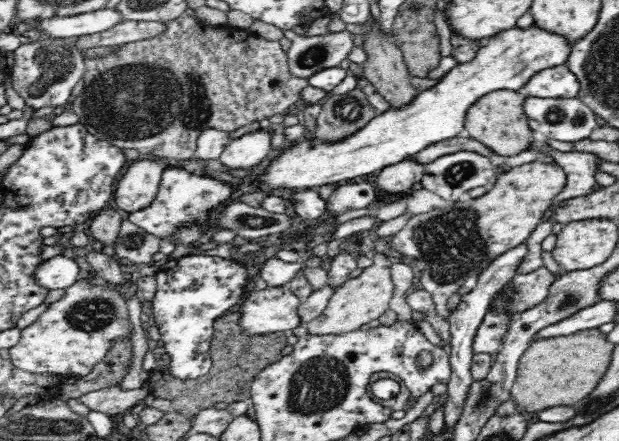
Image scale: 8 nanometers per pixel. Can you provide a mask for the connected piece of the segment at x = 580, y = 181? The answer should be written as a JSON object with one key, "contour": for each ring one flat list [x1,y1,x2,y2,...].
{"contour":[[535,138,528,146,528,152,535,155,552,157,565,173,567,182,565,189,555,197,552,205,589,194,595,184,594,174,598,171,595,166,595,156,588,152,559,152,554,150,546,140]]}

